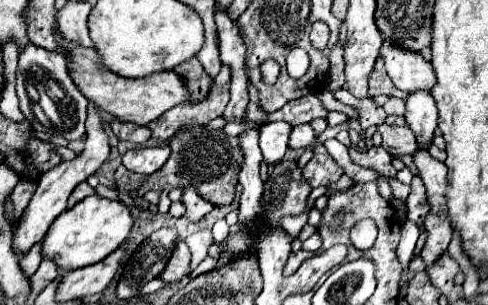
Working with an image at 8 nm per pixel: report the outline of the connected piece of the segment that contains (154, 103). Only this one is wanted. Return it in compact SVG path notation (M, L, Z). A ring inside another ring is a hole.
M57 33L57 41L59 41L61 47L69 49L69 55L71 55L69 73L71 73L75 85L81 89L81 93L89 101L93 101L99 109L115 115L121 121L147 125L153 119L161 117L171 107L179 105L181 101L191 99L183 77L175 71L163 71L163 73L155 73L155 75L149 75L149 77L143 77L143 79L127 79L127 77L121 77L121 75L105 69L105 65L101 65L101 57L97 57L95 49L73 47L73 45L65 43L59 33Z

